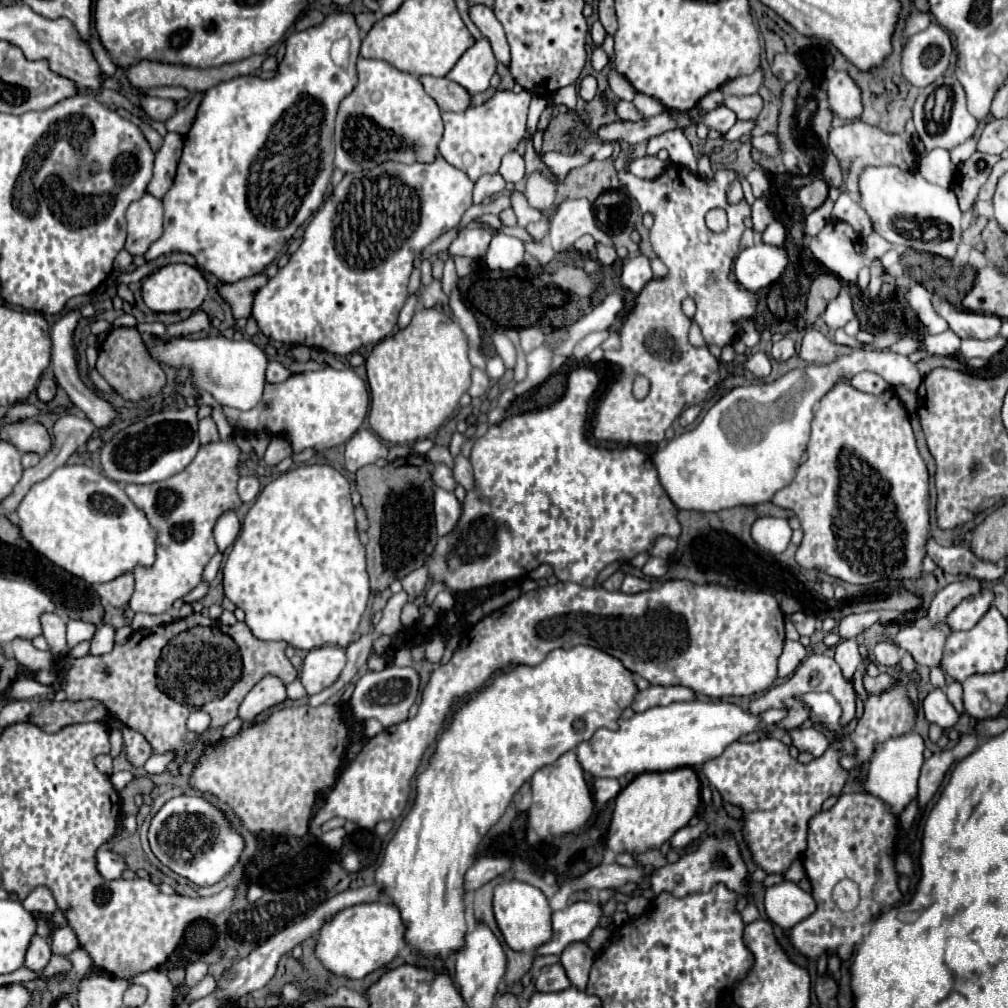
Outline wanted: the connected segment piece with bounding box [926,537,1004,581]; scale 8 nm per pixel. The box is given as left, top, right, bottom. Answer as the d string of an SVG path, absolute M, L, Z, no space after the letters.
M930 537L926 543L928 557L942 567L946 573L952 575L966 575L966 577L978 577L978 579L1000 579L1004 575L1004 563L984 563L978 557L972 555L968 547L940 547L936 541Z

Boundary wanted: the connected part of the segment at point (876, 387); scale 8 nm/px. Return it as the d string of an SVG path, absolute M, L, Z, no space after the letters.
M864 371L864 373L858 373L852 377L852 387L858 389L858 391L864 391L864 393L882 393L884 389L888 389L890 385L876 373L870 373L870 371Z

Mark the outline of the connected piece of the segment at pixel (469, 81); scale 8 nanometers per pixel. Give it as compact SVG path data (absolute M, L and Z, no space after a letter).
M482 37L464 51L464 55L458 59L458 63L446 77L468 89L470 95L476 95L490 87L490 79L494 73L496 73L496 57L492 53L490 41Z

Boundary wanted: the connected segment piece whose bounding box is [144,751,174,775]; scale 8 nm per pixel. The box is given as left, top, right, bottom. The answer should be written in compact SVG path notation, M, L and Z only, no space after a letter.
M170 751L170 753L166 753L166 755L152 755L152 757L146 761L144 771L146 771L148 775L162 773L162 771L166 769L166 765L168 765L172 759L174 759L174 753L172 753L172 751Z

